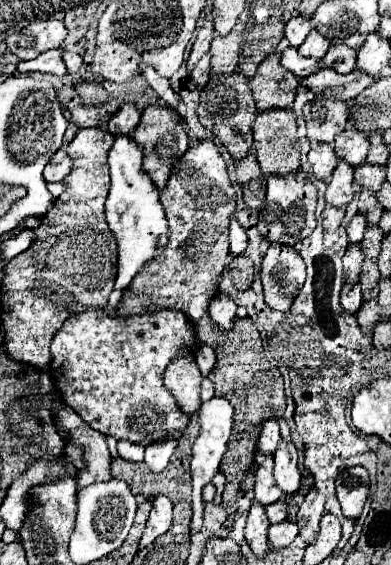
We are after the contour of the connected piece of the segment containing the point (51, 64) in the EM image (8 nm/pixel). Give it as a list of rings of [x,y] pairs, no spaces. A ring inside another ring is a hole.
[[[51,50],[51,52],[37,56],[35,60],[19,62],[17,72],[21,72],[21,74],[25,74],[25,72],[45,72],[45,74],[55,74],[55,76],[67,74],[65,64],[61,60],[61,50]]]

